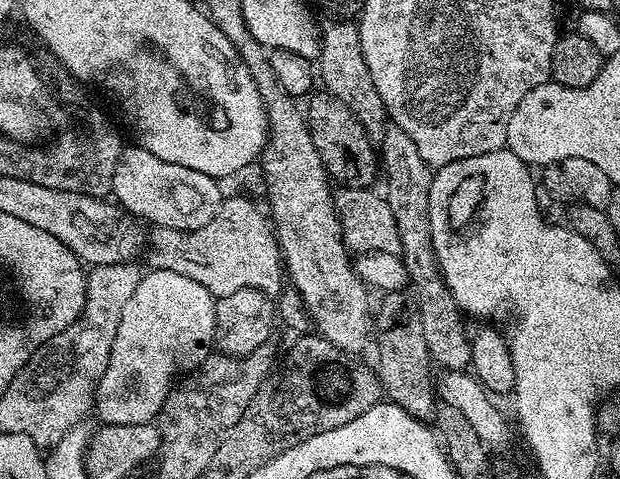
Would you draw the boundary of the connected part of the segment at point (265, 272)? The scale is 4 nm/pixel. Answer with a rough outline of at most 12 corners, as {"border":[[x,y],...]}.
{"border":[[227,196],[195,228],[151,228],[152,268],[215,299],[284,288],[271,222]]}

